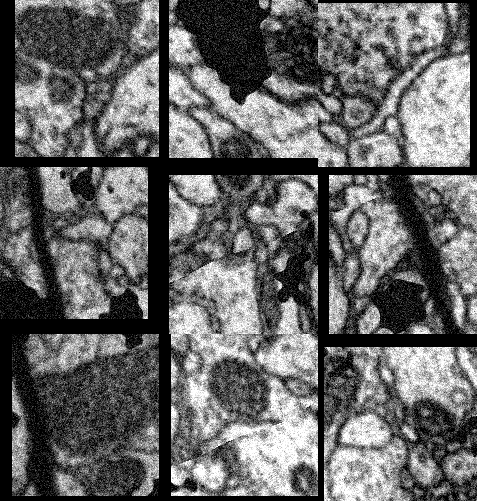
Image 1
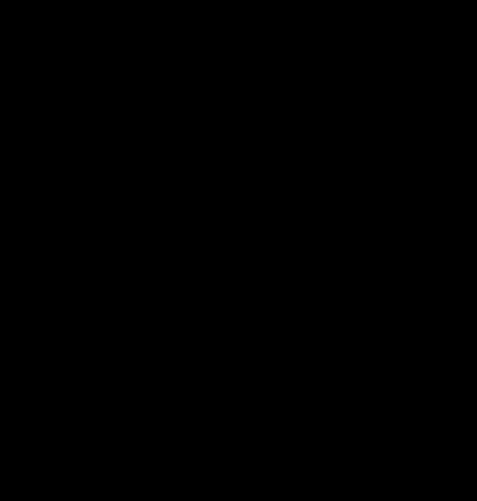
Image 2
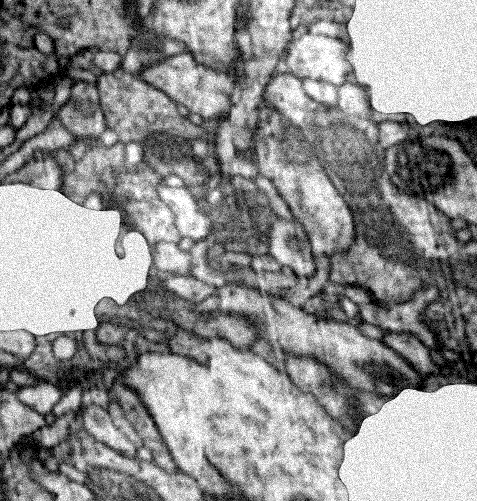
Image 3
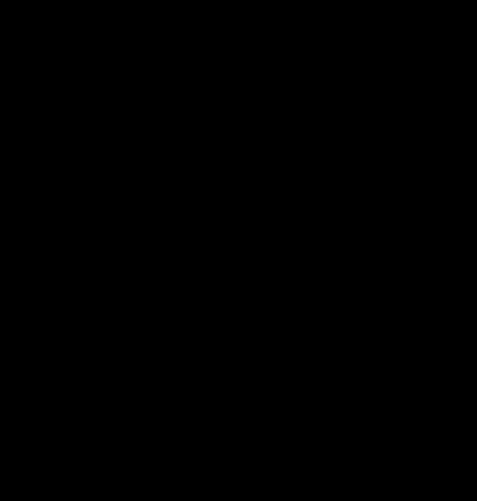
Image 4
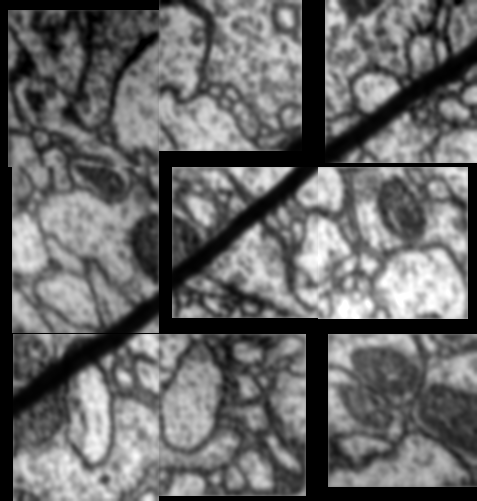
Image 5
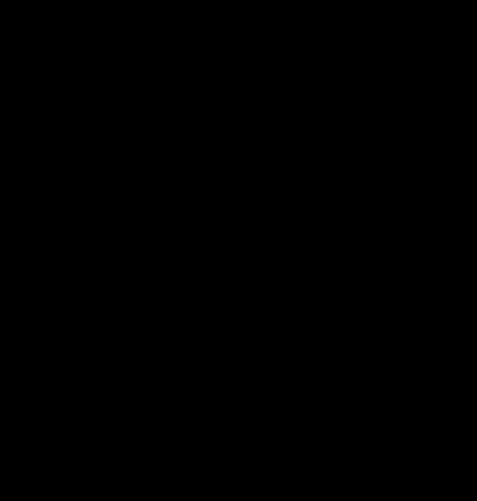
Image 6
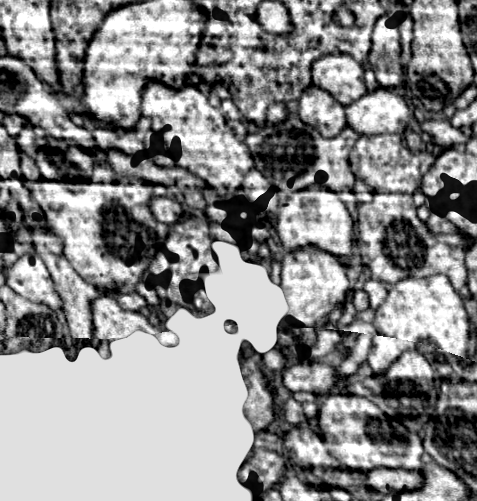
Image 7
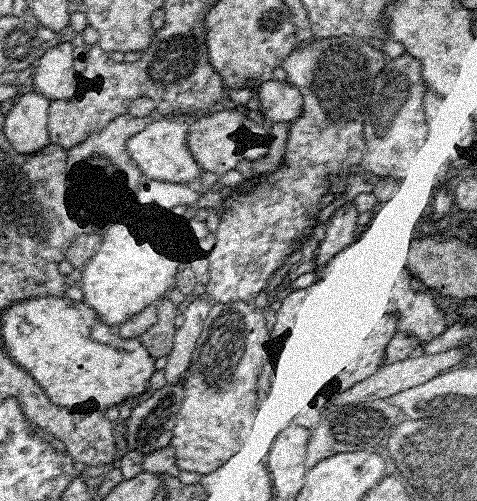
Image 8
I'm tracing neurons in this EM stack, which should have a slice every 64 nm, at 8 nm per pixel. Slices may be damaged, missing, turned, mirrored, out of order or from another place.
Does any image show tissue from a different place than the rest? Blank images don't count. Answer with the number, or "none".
3

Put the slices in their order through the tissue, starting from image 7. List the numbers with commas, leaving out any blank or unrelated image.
7, 5, 8, 1

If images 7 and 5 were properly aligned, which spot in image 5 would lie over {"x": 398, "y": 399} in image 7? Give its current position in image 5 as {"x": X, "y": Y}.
{"x": 381, "y": 372}

